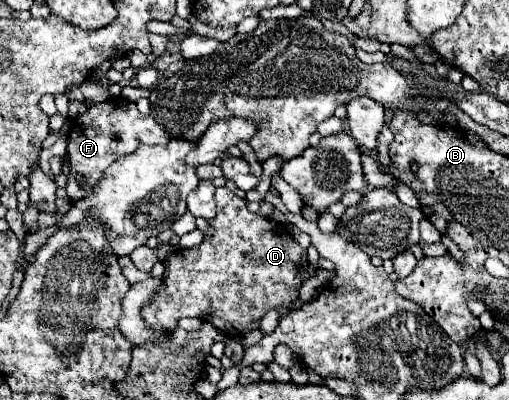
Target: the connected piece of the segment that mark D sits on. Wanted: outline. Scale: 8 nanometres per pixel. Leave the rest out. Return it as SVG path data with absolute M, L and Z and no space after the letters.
M228 187L216 189L216 205L217 214L208 221L214 233L192 249L176 249L164 261L166 273L162 293L152 303L148 303L142 313L154 331L172 331L178 325L178 319L200 317L202 321L218 327L224 335L244 335L260 327L260 319L266 311L296 301L298 289L304 283L304 275L300 275L300 259L306 259L306 249L296 243L284 225L258 213L250 213L246 207L248 201L234 195Z

